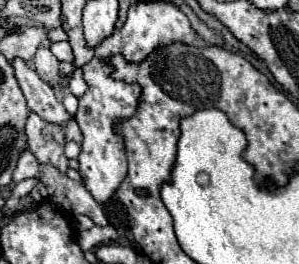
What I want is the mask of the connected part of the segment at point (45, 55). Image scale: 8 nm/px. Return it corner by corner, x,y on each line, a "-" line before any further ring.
39,47
37,53
35,53
35,59
33,59
33,67
35,71
39,73
39,77
43,81
47,81
49,85
53,87
59,87
61,83
61,77
59,77
59,61
57,57
51,53
49,47

